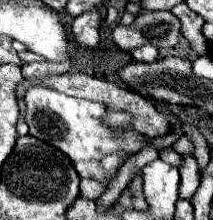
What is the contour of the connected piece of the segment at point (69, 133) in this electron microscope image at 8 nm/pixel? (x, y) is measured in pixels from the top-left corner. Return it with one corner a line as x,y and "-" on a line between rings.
35,85
25,93
25,105
27,105
25,123
29,125
29,135
61,149
73,161
73,165
81,177
89,177
89,179
97,179
101,183
107,183
107,175
99,167
101,157
115,151
115,149
127,149
131,153
141,151
145,145
145,137
141,133
137,133
137,135
127,133
123,137
123,141
119,141
121,135
117,131
105,127
101,121
101,115
105,113
101,103
77,99
77,97
67,97
67,95
57,93
53,89

